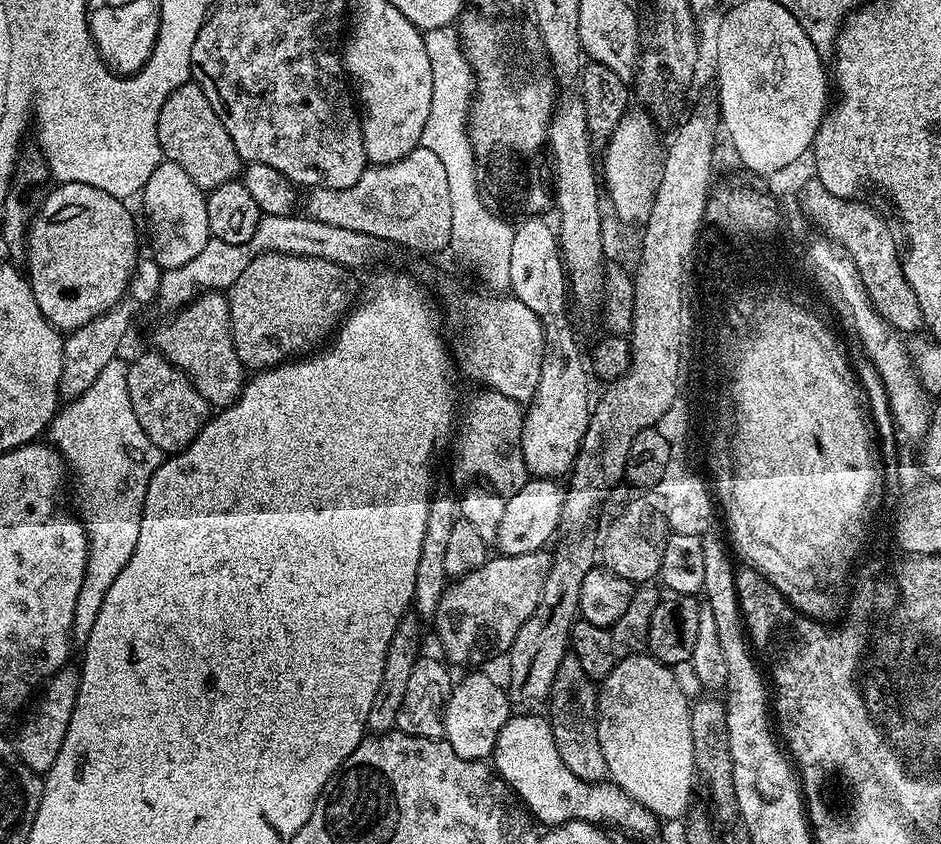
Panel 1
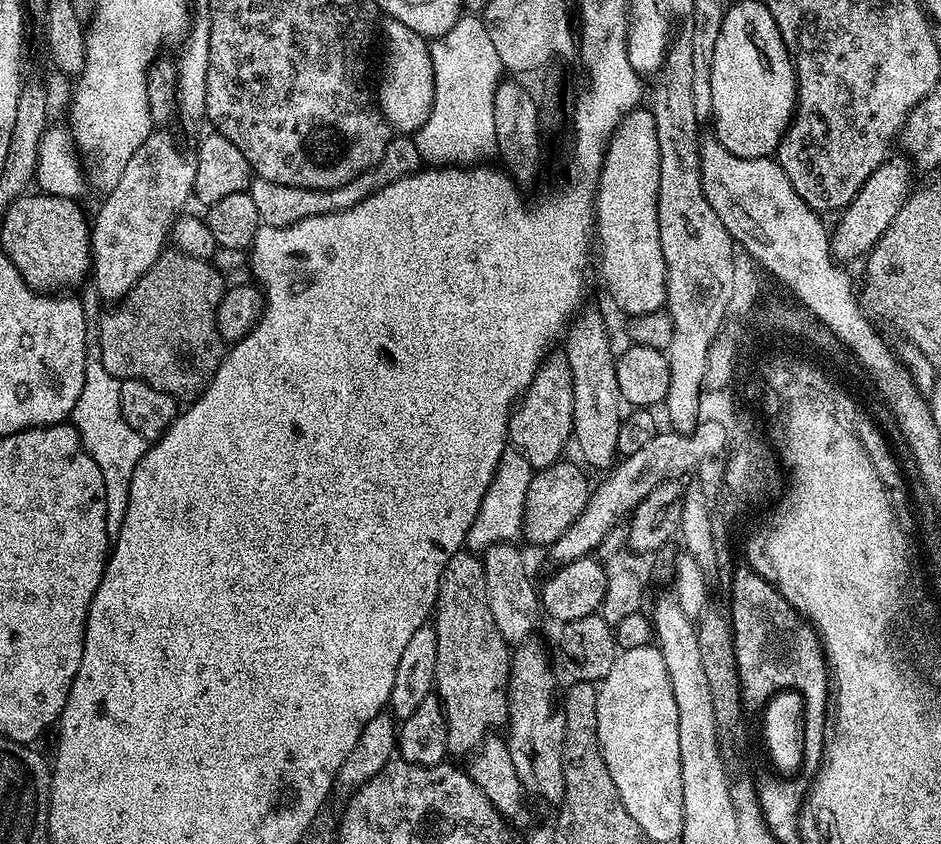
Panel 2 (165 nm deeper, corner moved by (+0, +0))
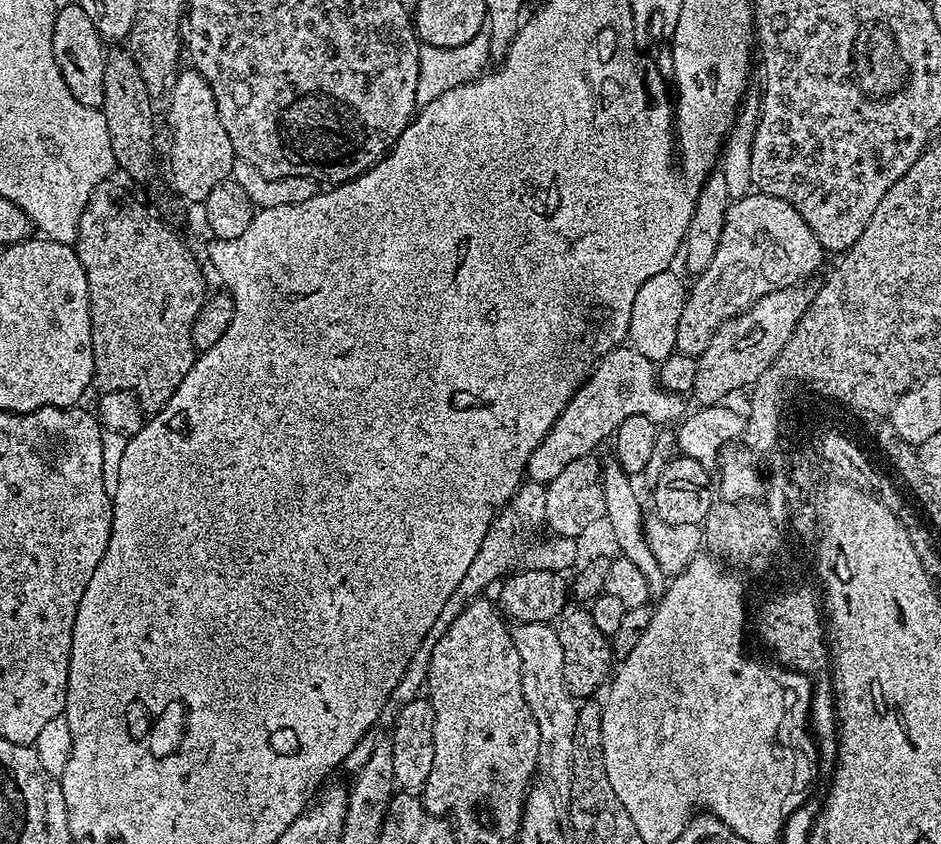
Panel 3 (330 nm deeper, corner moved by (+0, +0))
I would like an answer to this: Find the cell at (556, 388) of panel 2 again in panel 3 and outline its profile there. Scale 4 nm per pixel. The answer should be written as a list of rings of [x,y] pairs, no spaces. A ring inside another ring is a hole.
[[[618,346],[596,361],[596,367],[584,379],[584,384],[570,398],[566,410],[558,414],[554,426],[546,434],[542,442],[530,454],[530,462],[526,469],[529,481],[547,485],[570,466],[577,458],[593,455],[596,447],[604,439],[615,437],[618,426],[626,422],[626,418],[634,418],[634,414],[642,414],[642,418],[650,418],[658,426],[672,426],[684,419],[686,407],[685,397],[678,392],[668,392],[660,384],[658,368],[638,354],[631,346]]]

